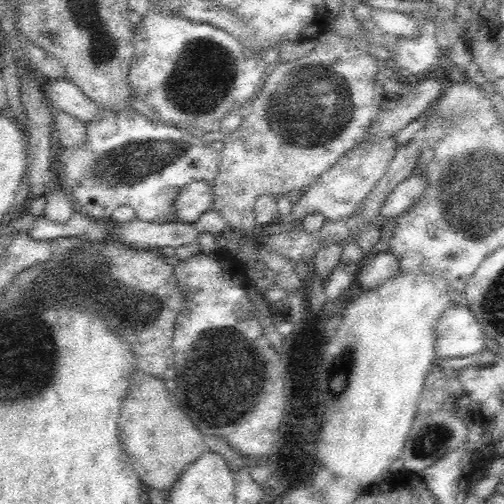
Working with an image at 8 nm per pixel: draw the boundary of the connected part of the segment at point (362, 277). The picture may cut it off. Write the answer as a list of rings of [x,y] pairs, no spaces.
[[[380,251],[378,254],[370,255],[364,260],[364,266],[358,272],[355,288],[364,288],[364,292],[384,284],[386,280],[398,276],[400,264],[396,256],[390,251]]]

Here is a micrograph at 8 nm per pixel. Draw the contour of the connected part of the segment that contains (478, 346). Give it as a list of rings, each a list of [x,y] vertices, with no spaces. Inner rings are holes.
[[[452,306],[436,324],[434,352],[440,358],[462,358],[481,352],[486,347],[487,335],[474,314],[464,306]]]

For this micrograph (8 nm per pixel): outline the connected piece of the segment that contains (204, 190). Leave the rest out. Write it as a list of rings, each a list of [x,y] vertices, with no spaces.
[[[195,180],[183,186],[174,200],[175,220],[196,223],[212,204],[212,183]]]

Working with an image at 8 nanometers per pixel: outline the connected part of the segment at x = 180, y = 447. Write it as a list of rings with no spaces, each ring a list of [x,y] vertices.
[[[144,372],[136,374],[136,382],[130,386],[122,412],[120,412],[120,442],[128,454],[128,462],[138,473],[140,480],[150,489],[167,492],[178,476],[207,449],[202,432],[192,420],[170,402],[170,392],[163,379],[152,378]]]

